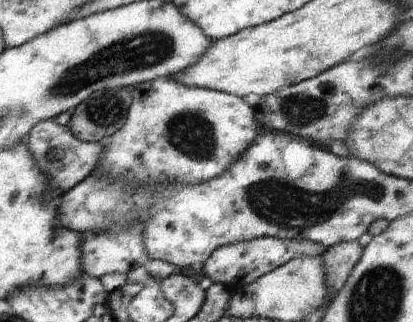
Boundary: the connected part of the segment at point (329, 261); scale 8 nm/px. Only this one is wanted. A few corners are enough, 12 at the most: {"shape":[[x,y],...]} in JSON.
{"shape":[[346,241],[327,247],[323,260],[330,301],[358,264],[363,246]]}

